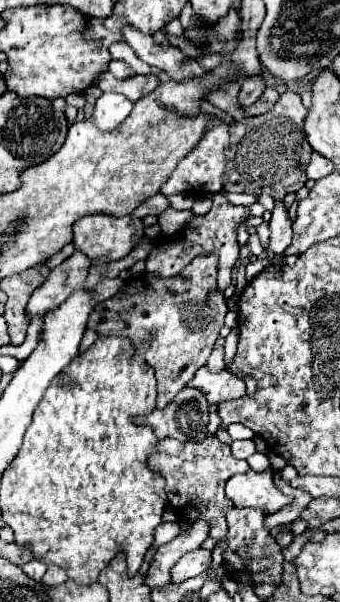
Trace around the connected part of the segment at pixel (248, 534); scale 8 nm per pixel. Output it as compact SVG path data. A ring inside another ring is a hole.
M233 508L227 514L227 524L229 524L229 534L227 534L227 550L223 554L223 566L229 576L237 582L245 584L261 584L261 582L281 582L281 572L283 572L283 552L281 546L275 542L275 538L263 528L265 514L261 510L253 508Z

